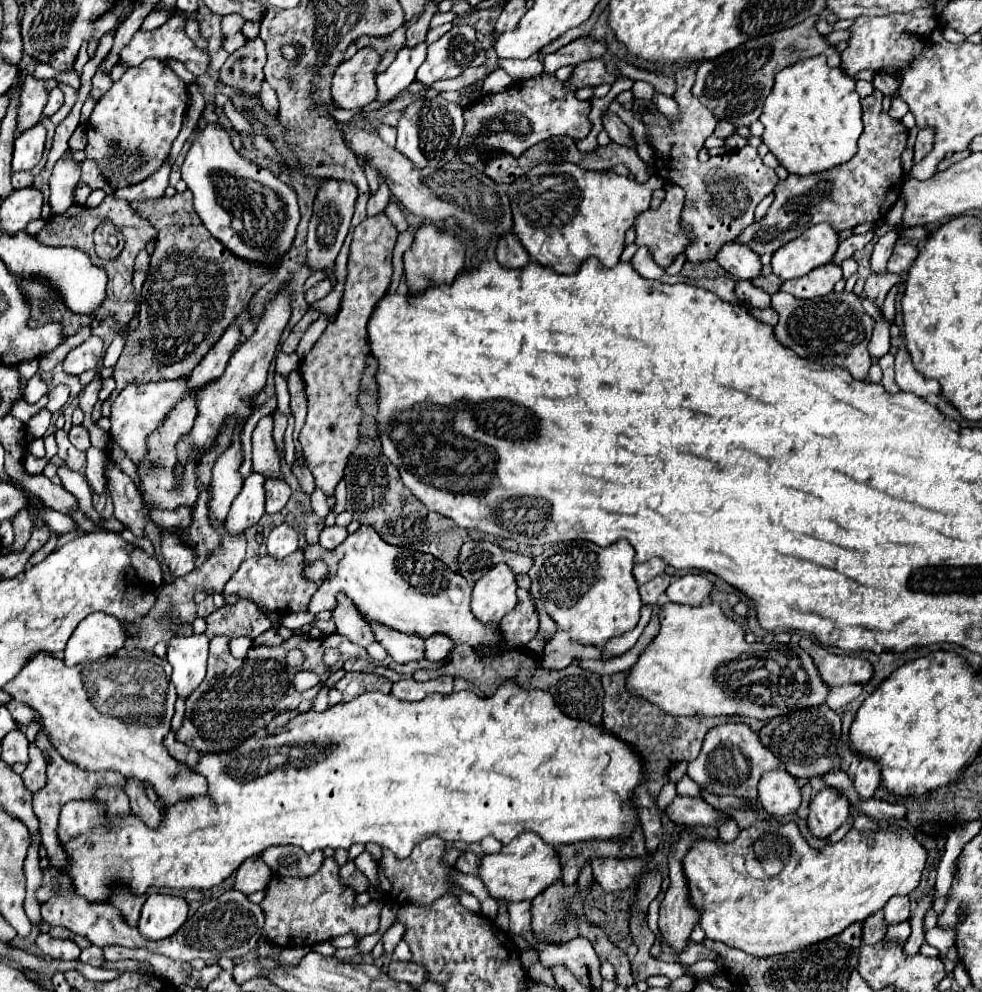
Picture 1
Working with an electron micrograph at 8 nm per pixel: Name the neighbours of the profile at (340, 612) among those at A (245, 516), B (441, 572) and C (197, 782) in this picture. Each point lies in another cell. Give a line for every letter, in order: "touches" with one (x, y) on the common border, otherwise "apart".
A: apart
B: touches (352, 601)
C: apart

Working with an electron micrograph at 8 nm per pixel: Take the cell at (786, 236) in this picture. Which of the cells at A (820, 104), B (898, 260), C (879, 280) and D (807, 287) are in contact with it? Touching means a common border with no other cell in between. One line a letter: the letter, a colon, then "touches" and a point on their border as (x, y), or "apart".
A: touches (849, 159)
B: apart
C: apart
D: apart

